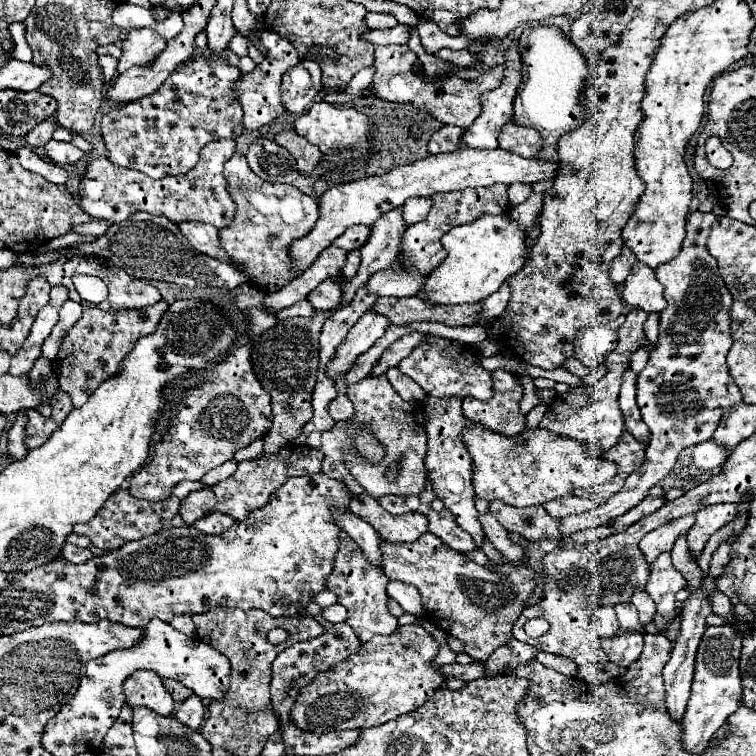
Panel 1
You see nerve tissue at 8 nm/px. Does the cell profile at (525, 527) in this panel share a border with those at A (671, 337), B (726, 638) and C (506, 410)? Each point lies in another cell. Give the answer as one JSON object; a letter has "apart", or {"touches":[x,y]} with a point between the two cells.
{"A":{"touches":[560,529]},"B":"apart","C":"apart"}

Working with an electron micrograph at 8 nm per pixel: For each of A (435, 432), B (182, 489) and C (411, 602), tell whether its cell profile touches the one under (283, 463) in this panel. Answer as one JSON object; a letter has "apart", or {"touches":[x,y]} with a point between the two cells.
{"A":"apart","B":{"touches":[193,491]},"C":"apart"}

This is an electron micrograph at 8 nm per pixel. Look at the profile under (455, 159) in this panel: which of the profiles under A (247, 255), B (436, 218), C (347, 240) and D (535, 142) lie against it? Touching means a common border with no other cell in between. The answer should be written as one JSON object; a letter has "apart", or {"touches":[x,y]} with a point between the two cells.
{"A":{"touches":[302,237]},"B":{"touches":[469,187]},"C":{"touches":[349,227]},"D":{"touches":[517,153]}}

